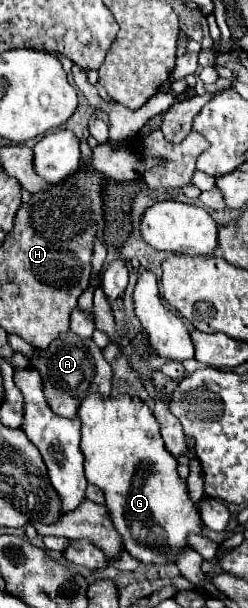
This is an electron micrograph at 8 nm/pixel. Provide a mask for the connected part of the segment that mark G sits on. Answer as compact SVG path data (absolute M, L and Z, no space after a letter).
M97 392L89 394L79 404L77 418L81 422L81 452L85 456L85 476L91 484L99 486L105 492L105 506L111 512L111 520L117 532L123 536L125 550L145 564L173 562L181 546L187 544L187 534L201 534L203 522L199 506L189 498L185 480L181 480L177 474L177 460L165 450L163 438L159 434L159 422L151 414L149 406L137 396L101 396Z

